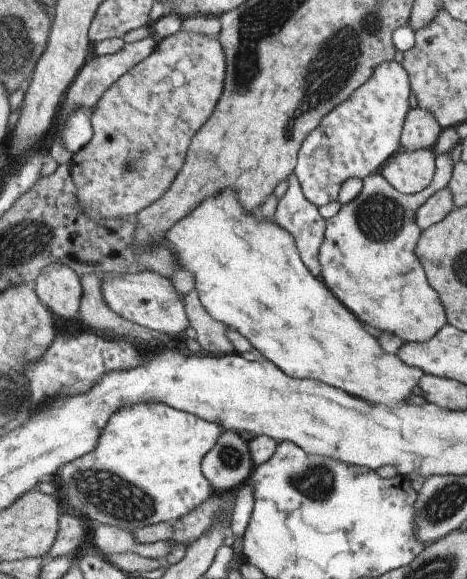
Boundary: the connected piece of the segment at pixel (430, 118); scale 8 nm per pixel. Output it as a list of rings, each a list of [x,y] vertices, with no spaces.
[[[419,106],[409,108],[399,137],[401,149],[409,152],[432,149],[442,129],[431,111]]]

